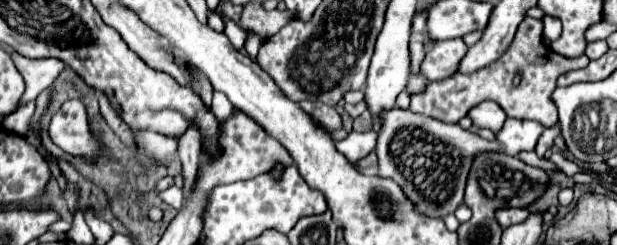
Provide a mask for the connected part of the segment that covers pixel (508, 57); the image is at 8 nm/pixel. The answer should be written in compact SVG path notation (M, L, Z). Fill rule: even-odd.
M524 18L522 24L518 26L518 32L510 44L510 48L492 64L486 68L474 72L474 74L454 74L446 80L436 80L428 82L420 94L412 94L410 110L416 110L418 114L428 114L436 120L442 122L458 122L460 118L466 116L466 112L484 102L484 100L494 100L502 106L508 118L520 118L520 120L534 120L544 124L546 128L556 124L558 120L558 110L552 100L552 92L556 88L556 80L560 74L576 68L584 68L590 58L586 54L578 58L566 58L542 44L542 20L534 18ZM514 76L520 76L522 82L520 86L514 86L512 80Z

